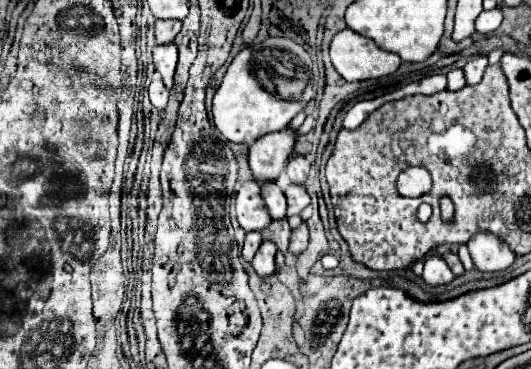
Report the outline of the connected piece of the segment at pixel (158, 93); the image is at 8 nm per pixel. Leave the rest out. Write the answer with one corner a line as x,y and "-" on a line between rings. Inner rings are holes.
155,79
155,81
149,85
147,93
149,93
149,99
151,99
153,107
157,107
157,109
165,109
165,107
167,107
169,91
167,91
165,85
161,83
161,79

